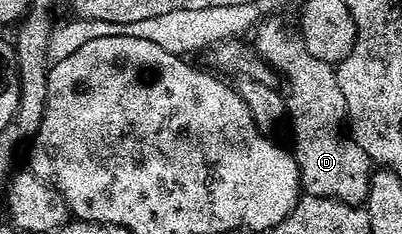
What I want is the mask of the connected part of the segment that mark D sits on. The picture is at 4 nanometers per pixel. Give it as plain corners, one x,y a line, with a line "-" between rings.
274,20
263,21
257,27
256,49
281,77
282,74
286,77
288,93
284,98
284,110
288,115
288,130
290,126
290,134
294,137
292,153
303,191
321,198
335,198
349,206
365,203
372,163
364,148
360,148
348,133
344,92
340,92
335,67
324,60
316,60
295,31
293,34
270,21

